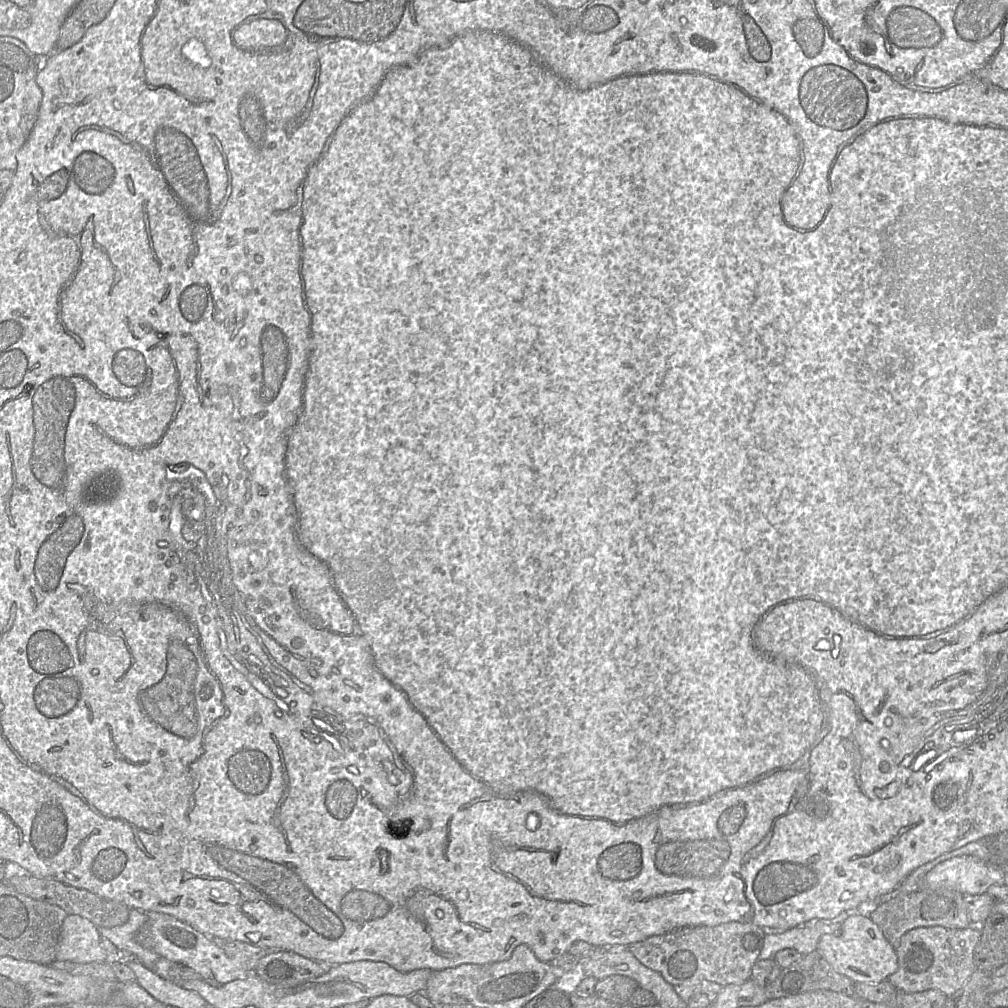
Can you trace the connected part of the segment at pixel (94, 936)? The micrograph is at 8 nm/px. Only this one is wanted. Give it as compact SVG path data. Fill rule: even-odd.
M70 914L60 930L56 960L77 963L106 962L111 957L101 946L101 934L90 920Z

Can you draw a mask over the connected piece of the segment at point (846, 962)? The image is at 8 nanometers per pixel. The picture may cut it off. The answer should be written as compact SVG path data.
M863 912L848 914L835 932L821 935L816 950L835 971L849 977L854 983L878 984L888 980L898 970L896 949L879 926Z

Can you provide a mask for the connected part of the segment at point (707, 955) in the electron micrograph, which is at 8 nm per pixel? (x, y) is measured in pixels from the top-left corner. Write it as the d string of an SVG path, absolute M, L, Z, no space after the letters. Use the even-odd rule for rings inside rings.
M731 921L717 926L676 929L631 944L628 949L643 965L661 974L672 986L700 985L708 980L724 987L744 983L751 978L752 967L759 959L765 936L762 927Z

